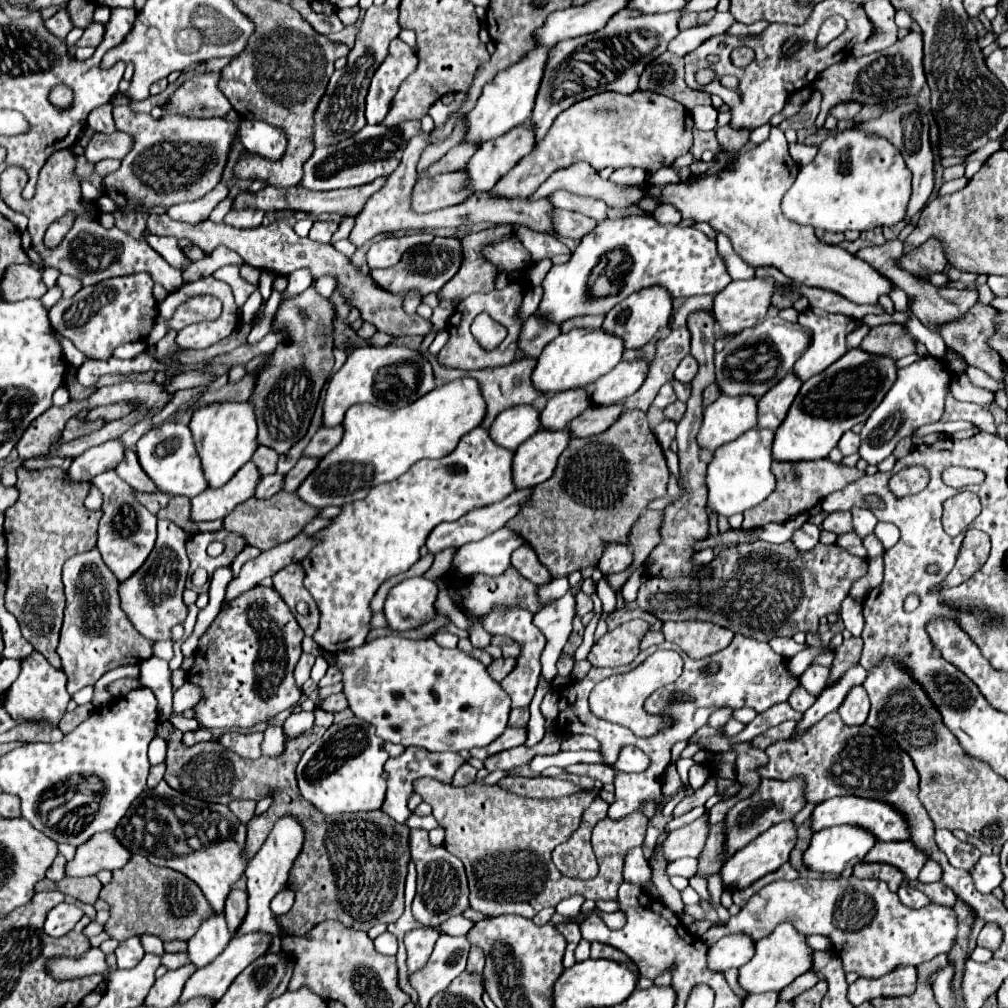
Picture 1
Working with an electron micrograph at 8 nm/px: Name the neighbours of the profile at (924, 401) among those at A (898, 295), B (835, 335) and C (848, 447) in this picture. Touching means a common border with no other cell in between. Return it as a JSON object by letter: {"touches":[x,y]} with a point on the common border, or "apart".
{"A":"apart","B":"apart","C":{"touches":[860,442]}}

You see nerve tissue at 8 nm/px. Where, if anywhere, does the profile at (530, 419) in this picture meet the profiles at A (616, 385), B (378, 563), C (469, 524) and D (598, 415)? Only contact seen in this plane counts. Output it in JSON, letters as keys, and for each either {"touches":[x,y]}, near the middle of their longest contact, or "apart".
{"A":"apart","B":{"touches":[497,444]},"C":"apart","D":"apart"}

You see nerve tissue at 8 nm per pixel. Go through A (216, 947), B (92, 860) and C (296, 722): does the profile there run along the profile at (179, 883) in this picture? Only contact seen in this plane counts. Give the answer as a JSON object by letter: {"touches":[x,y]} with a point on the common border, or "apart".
{"A":{"touches":[199,926]},"B":{"touches":[122,865]},"C":"apart"}

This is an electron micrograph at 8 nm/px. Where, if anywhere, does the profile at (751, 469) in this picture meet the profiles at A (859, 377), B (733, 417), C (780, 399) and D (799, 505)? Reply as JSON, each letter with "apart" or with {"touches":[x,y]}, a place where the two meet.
{"A":{"touches":[771,446]},"B":{"touches":[734,439]},"C":{"touches":[765,428]},"D":{"touches":[770,493]}}

